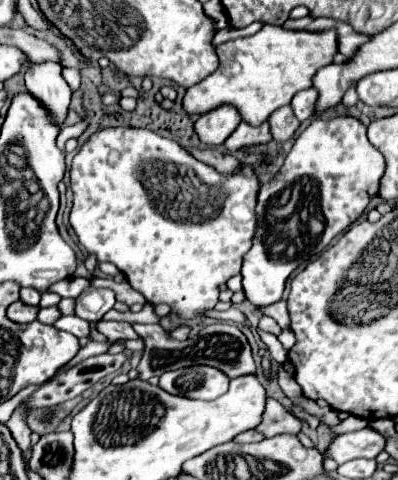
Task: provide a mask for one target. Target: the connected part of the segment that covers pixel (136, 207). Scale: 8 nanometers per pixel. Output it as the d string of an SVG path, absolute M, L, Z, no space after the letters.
M104 128L78 150L72 162L70 170L70 180L72 180L72 192L74 192L74 206L70 212L70 224L78 236L78 242L90 252L98 256L98 262L112 262L120 272L126 274L128 284L138 290L148 304L168 304L172 308L172 314L180 316L182 320L192 320L200 316L202 310L214 308L218 302L218 286L226 284L230 276L240 274L242 258L252 246L252 236L256 230L256 216L254 216L254 206L256 206L256 196L258 196L258 178L254 174L254 168L250 164L242 164L240 170L220 174L212 166L196 160L188 150L184 150L178 142L170 138L162 138L152 130L140 130L140 128Z

